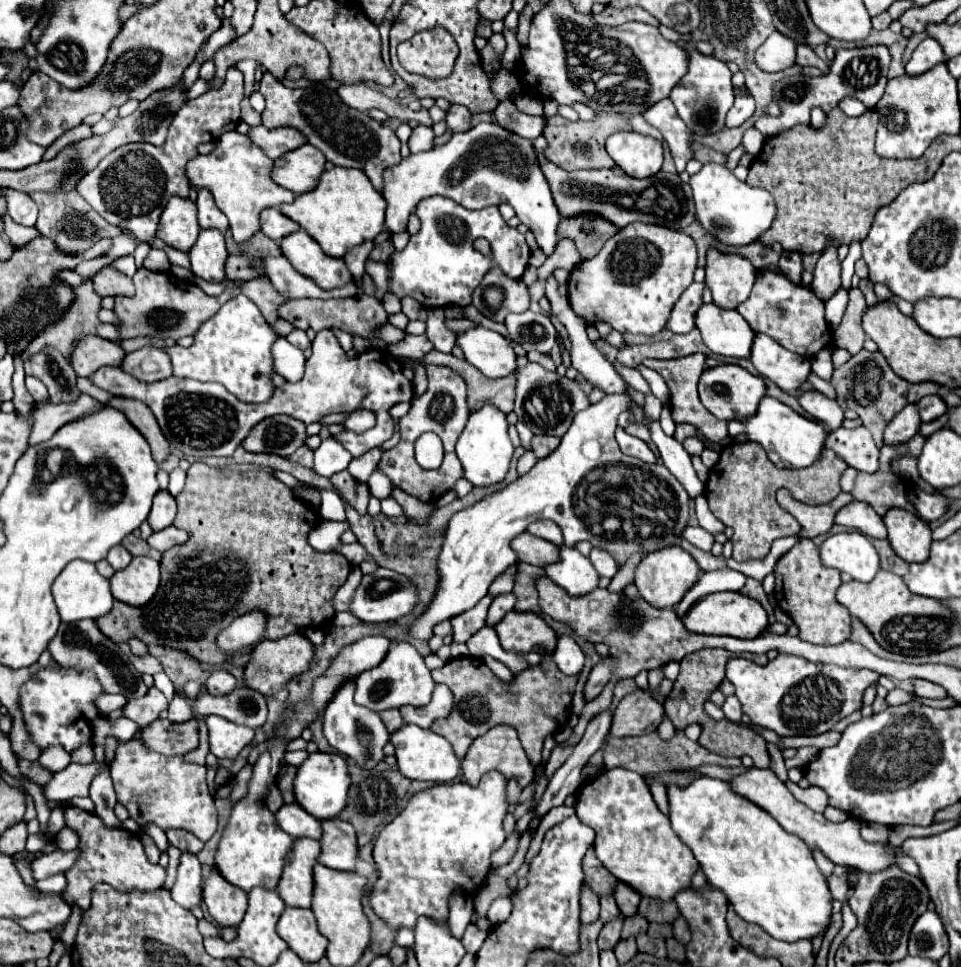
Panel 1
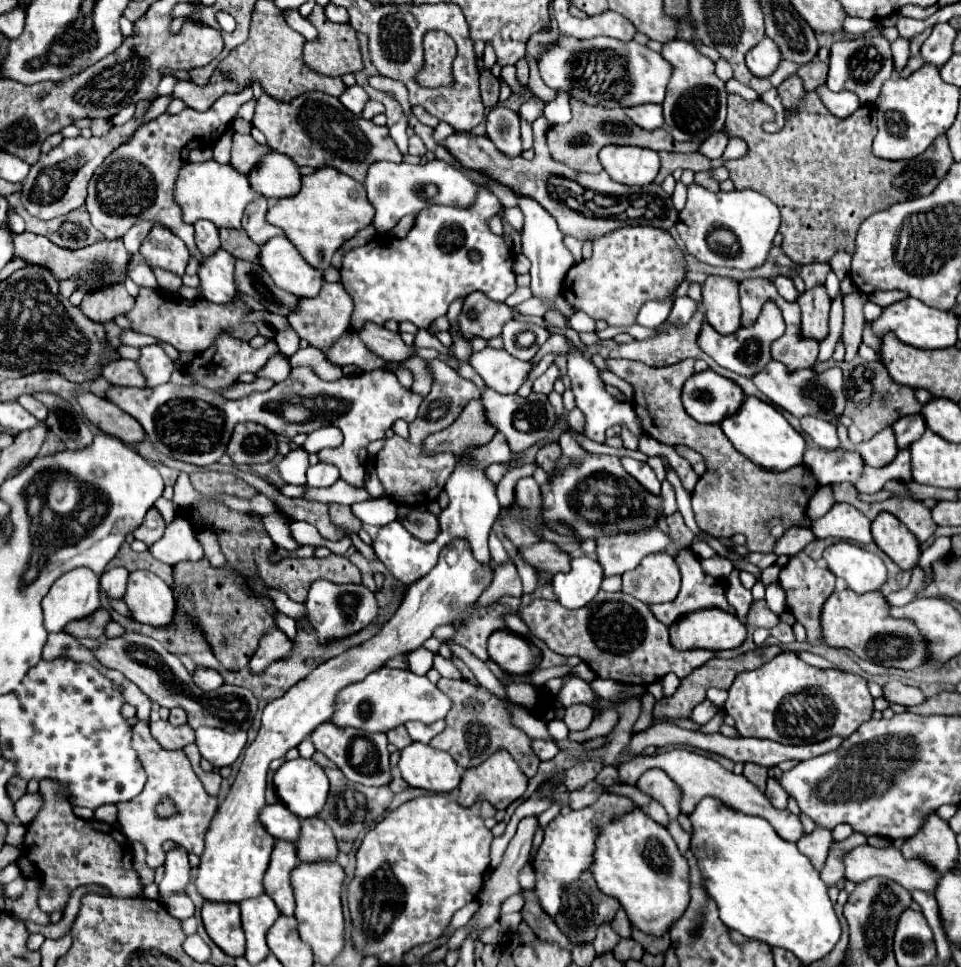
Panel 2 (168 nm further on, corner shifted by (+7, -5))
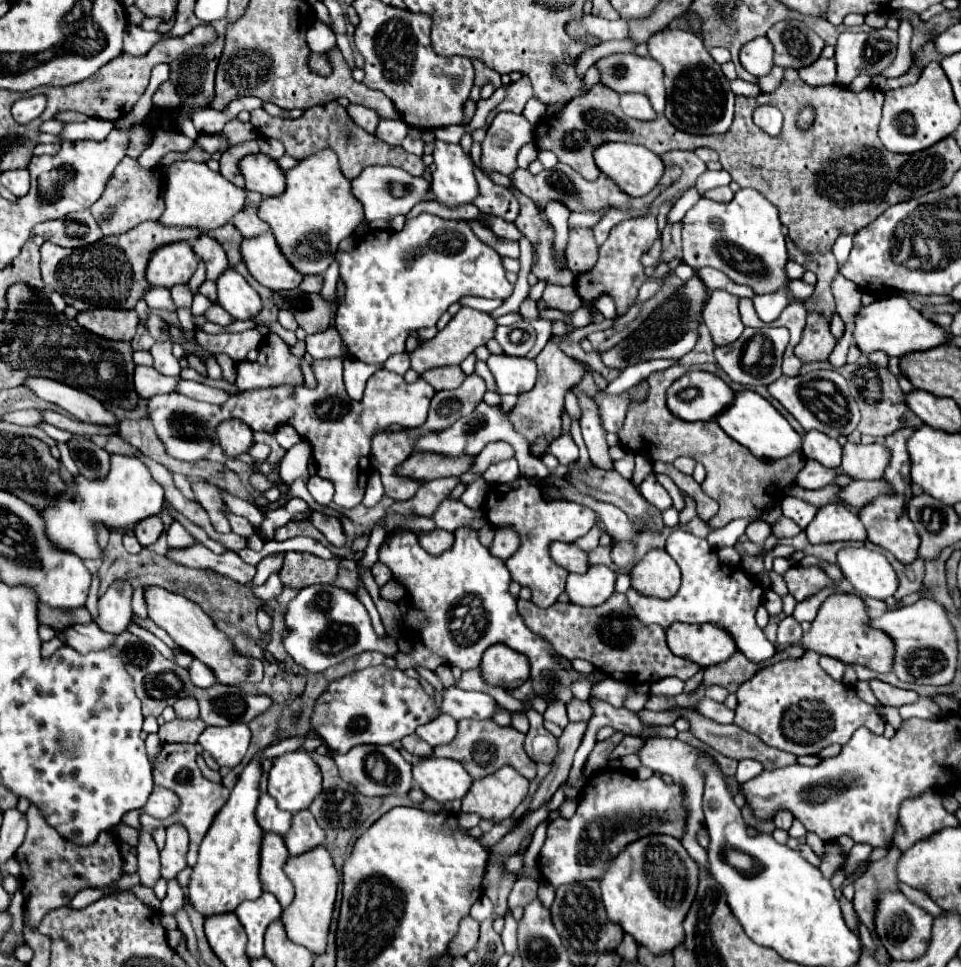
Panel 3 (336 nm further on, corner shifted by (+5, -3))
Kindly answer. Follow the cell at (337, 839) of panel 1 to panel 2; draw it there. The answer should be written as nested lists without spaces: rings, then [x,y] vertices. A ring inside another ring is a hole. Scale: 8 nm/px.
[[[318,816],[302,820],[300,838],[296,844],[296,854],[300,862],[318,862],[318,860],[334,860],[338,854],[338,846],[330,828]]]

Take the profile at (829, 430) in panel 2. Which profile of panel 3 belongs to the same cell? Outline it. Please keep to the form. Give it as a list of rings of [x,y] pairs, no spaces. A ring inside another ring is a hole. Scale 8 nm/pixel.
[[[810,430],[804,436],[802,442],[802,452],[806,458],[818,460],[820,464],[828,466],[828,468],[838,468],[840,466],[840,458],[842,458],[842,446],[838,444],[838,440],[830,438],[824,432],[818,430]]]

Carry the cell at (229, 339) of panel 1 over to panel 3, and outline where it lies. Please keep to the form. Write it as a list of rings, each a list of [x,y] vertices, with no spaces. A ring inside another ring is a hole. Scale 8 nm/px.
[[[278,334],[267,336],[261,347],[264,364],[250,360],[237,364],[235,385],[240,391],[304,382],[298,358],[290,354],[290,346]]]

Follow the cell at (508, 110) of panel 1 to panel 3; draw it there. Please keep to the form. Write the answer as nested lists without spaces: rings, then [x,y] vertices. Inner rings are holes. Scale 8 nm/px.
[[[500,112],[494,116],[486,140],[482,142],[482,168],[500,174],[516,170],[518,150],[534,140],[534,128],[522,114]]]

